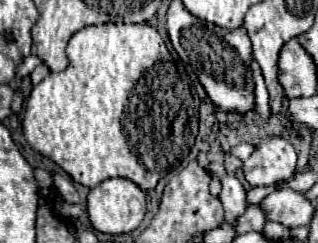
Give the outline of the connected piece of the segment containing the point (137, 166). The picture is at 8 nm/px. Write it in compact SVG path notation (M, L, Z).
M108 22L102 26L86 26L70 38L66 54L70 60L68 68L44 78L26 98L22 128L28 144L86 188L94 188L102 180L120 176L132 180L144 192L154 190L158 180L178 168L184 156L188 156L188 148L194 146L200 108L200 98L194 86L188 78L178 76L164 40L150 24Z

